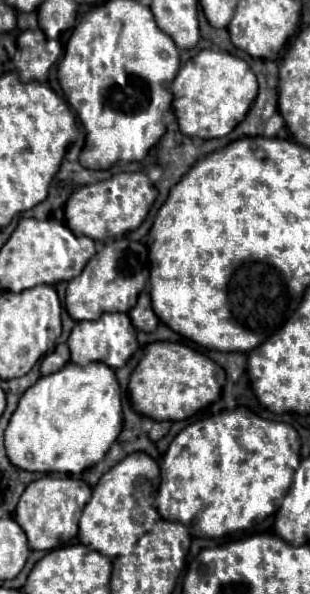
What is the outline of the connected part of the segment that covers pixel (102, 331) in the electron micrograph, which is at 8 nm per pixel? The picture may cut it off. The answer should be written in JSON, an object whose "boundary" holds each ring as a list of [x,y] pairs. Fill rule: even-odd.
{"boundary":[[[104,313],[96,321],[78,321],[68,337],[68,347],[70,347],[72,363],[76,365],[88,365],[92,361],[100,361],[112,369],[118,369],[124,367],[130,355],[138,349],[136,329],[132,327],[128,313]]]}

